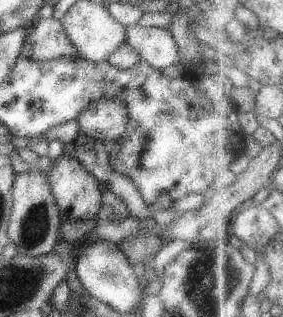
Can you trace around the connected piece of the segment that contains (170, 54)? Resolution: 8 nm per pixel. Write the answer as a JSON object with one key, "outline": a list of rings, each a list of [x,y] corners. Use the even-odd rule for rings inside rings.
{"outline":[[[131,25],[125,29],[126,42],[153,68],[163,71],[177,60],[182,60],[173,35],[160,27]]]}

